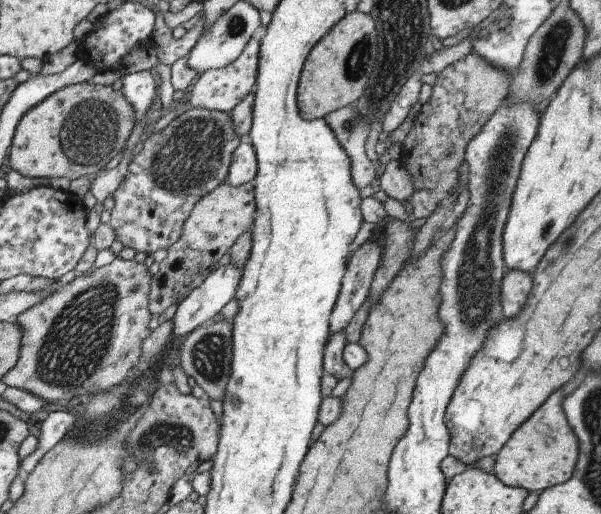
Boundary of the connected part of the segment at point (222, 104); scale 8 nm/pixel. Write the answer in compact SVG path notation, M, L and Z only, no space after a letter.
M256 35L247 43L235 62L223 68L209 69L202 72L197 82L193 84L191 98L189 98L191 104L198 109L230 113L249 93L253 92L253 88L256 86L259 49L259 36Z

